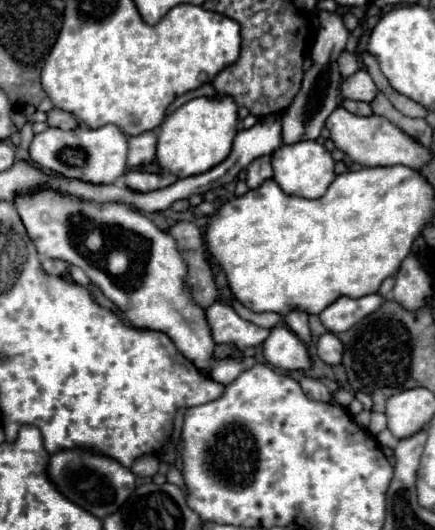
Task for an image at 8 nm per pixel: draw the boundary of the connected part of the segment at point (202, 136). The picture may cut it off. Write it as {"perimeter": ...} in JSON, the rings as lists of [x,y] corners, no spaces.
{"perimeter":[[[231,95],[195,97],[187,101],[161,125],[157,141],[157,163],[179,179],[213,169],[231,151],[233,137],[237,135],[237,121],[237,105]]]}

